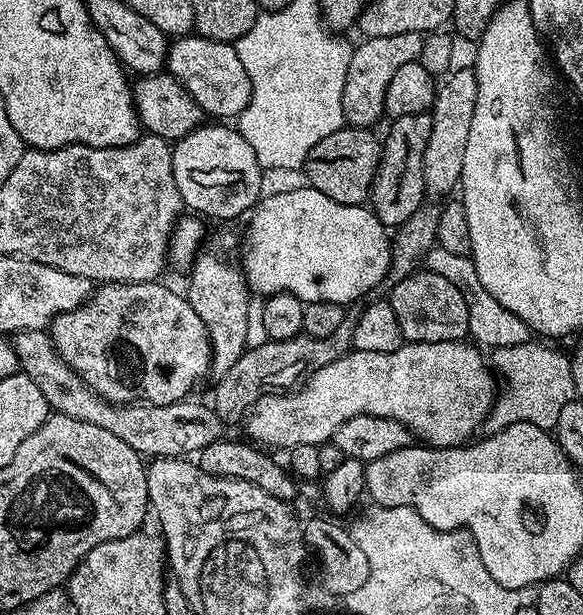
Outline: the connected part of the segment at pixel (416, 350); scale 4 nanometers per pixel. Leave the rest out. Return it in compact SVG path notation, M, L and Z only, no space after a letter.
M472 341L460 342L411 342L403 344L395 352L363 352L352 349L335 364L319 368L310 374L304 383L288 392L268 394L261 398L249 411L243 426L249 429L248 437L265 448L282 446L286 451L299 444L320 446L330 441L339 424L351 420L351 416L379 416L397 420L409 430L414 439L433 448L459 446L468 443L477 429L492 412L493 403L498 398L499 382L486 355L481 355Z

